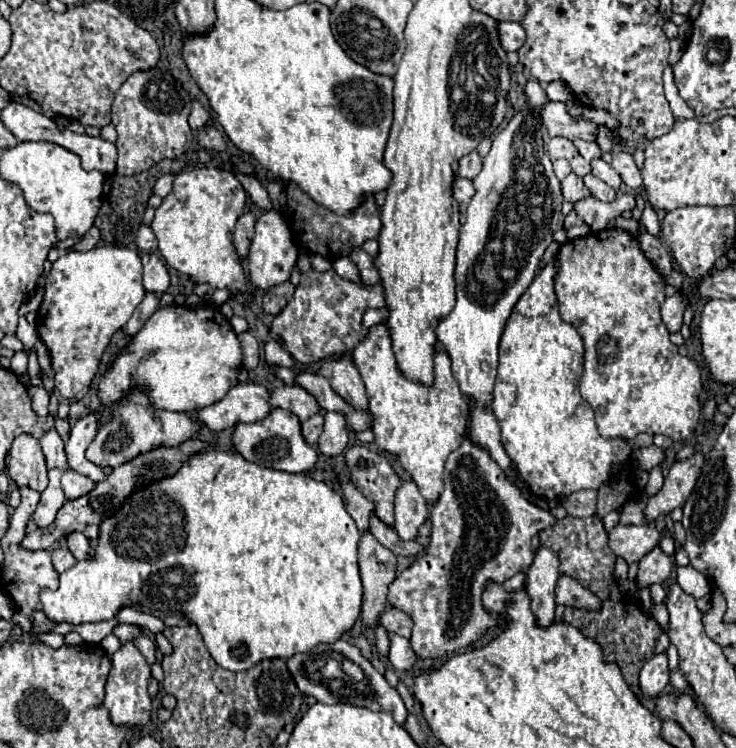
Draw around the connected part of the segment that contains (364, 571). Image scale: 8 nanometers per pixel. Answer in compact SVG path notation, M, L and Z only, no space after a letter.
M368 531L362 535L358 545L358 563L364 583L364 603L362 603L362 623L370 629L380 625L380 617L388 605L388 585L396 577L396 555L376 543L374 535Z

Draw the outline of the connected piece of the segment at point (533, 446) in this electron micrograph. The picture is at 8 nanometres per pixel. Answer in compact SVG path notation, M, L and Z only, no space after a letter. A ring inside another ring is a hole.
M550 261L538 275L536 279L530 283L530 287L522 293L522 297L518 299L518 303L514 305L512 309L512 315L506 323L506 329L502 333L502 339L500 339L500 365L498 365L498 375L496 375L496 381L494 381L494 389L492 389L492 413L500 425L500 441L508 453L508 457L518 465L518 471L520 471L520 477L528 483L530 491L538 497L544 497L544 499L556 499L560 495L570 495L574 491L580 491L580 489L596 489L598 491L598 517L604 517L608 511L612 509L618 509L622 507L630 495L636 493L636 487L632 485L630 481L630 467L628 467L628 459L630 459L630 445L624 441L624 439L604 439L600 437L598 429L596 429L596 421L594 421L594 411L590 409L590 405L580 397L580 391L578 391L578 383L580 383L580 377L582 377L582 369L584 369L584 343L582 343L582 337L578 335L578 331L560 319L560 313L558 313L558 307L556 307L556 293L554 293L554 277L558 273L558 261ZM612 465L622 465L620 469L620 477L616 481L610 483L610 469Z

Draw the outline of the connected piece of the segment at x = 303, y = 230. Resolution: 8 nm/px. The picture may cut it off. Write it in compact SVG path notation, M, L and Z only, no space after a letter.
M288 181L284 185L286 193L286 205L282 209L282 217L286 219L292 239L300 251L306 255L322 255L326 259L338 259L350 255L354 247L362 247L368 239L376 239L380 235L382 223L380 223L380 209L376 205L374 195L366 195L362 203L350 213L350 215L338 215L324 205L318 205L312 201L296 183Z

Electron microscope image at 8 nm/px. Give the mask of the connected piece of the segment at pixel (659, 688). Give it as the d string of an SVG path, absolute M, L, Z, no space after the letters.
M666 653L654 655L640 671L640 689L648 697L660 695L670 681L670 671L668 671L668 657Z

